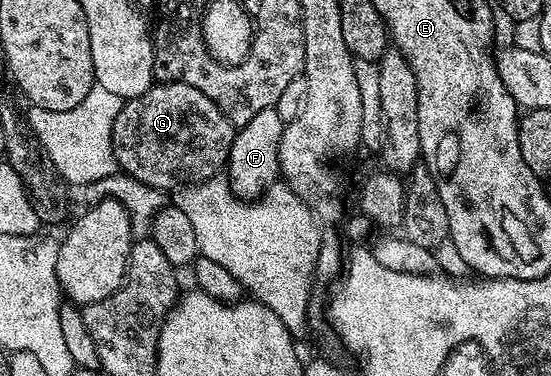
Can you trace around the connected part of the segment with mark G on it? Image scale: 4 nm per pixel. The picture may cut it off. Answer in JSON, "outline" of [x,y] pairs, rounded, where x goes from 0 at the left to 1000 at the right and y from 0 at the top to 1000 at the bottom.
{"outline":[[[283,218],[256,255],[225,269],[225,287],[207,314],[203,396],[212,449],[265,495],[312,505],[401,465],[428,354],[414,306],[374,261],[367,239],[336,223]]]}

